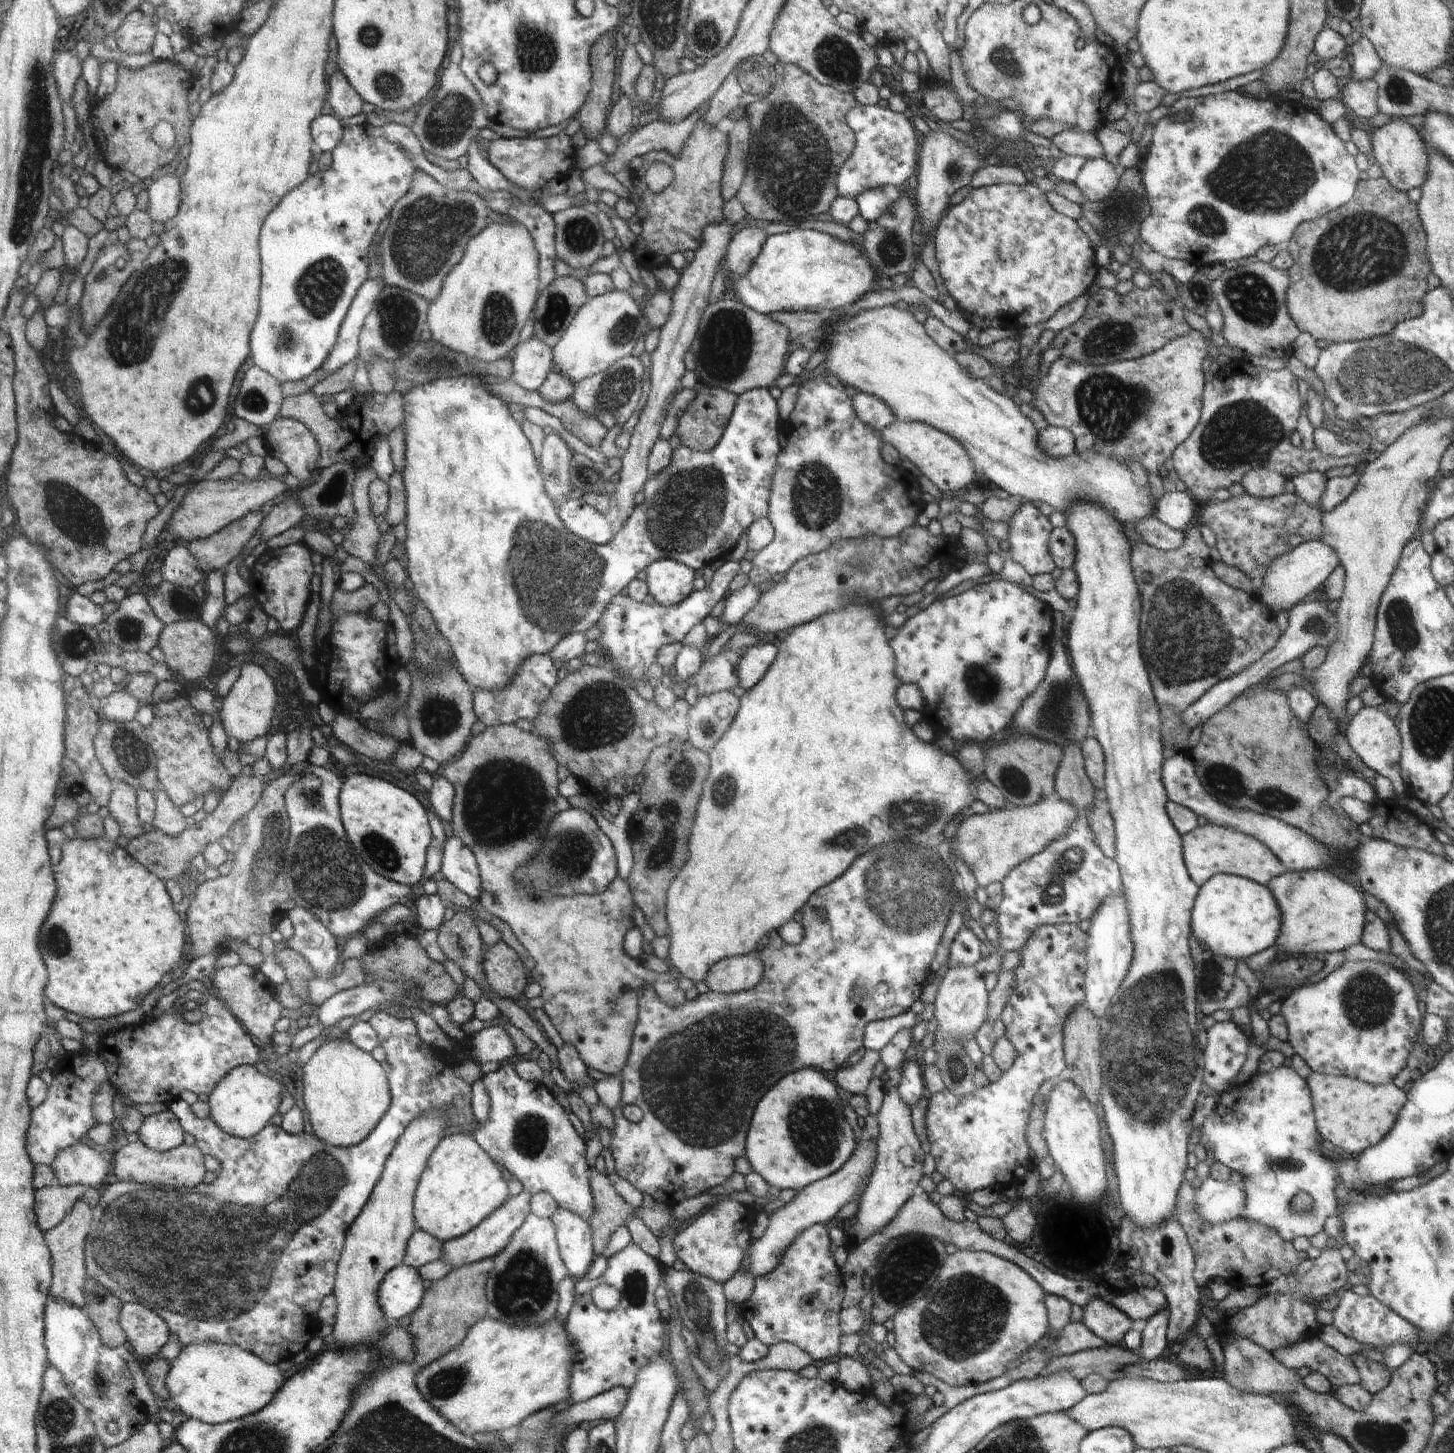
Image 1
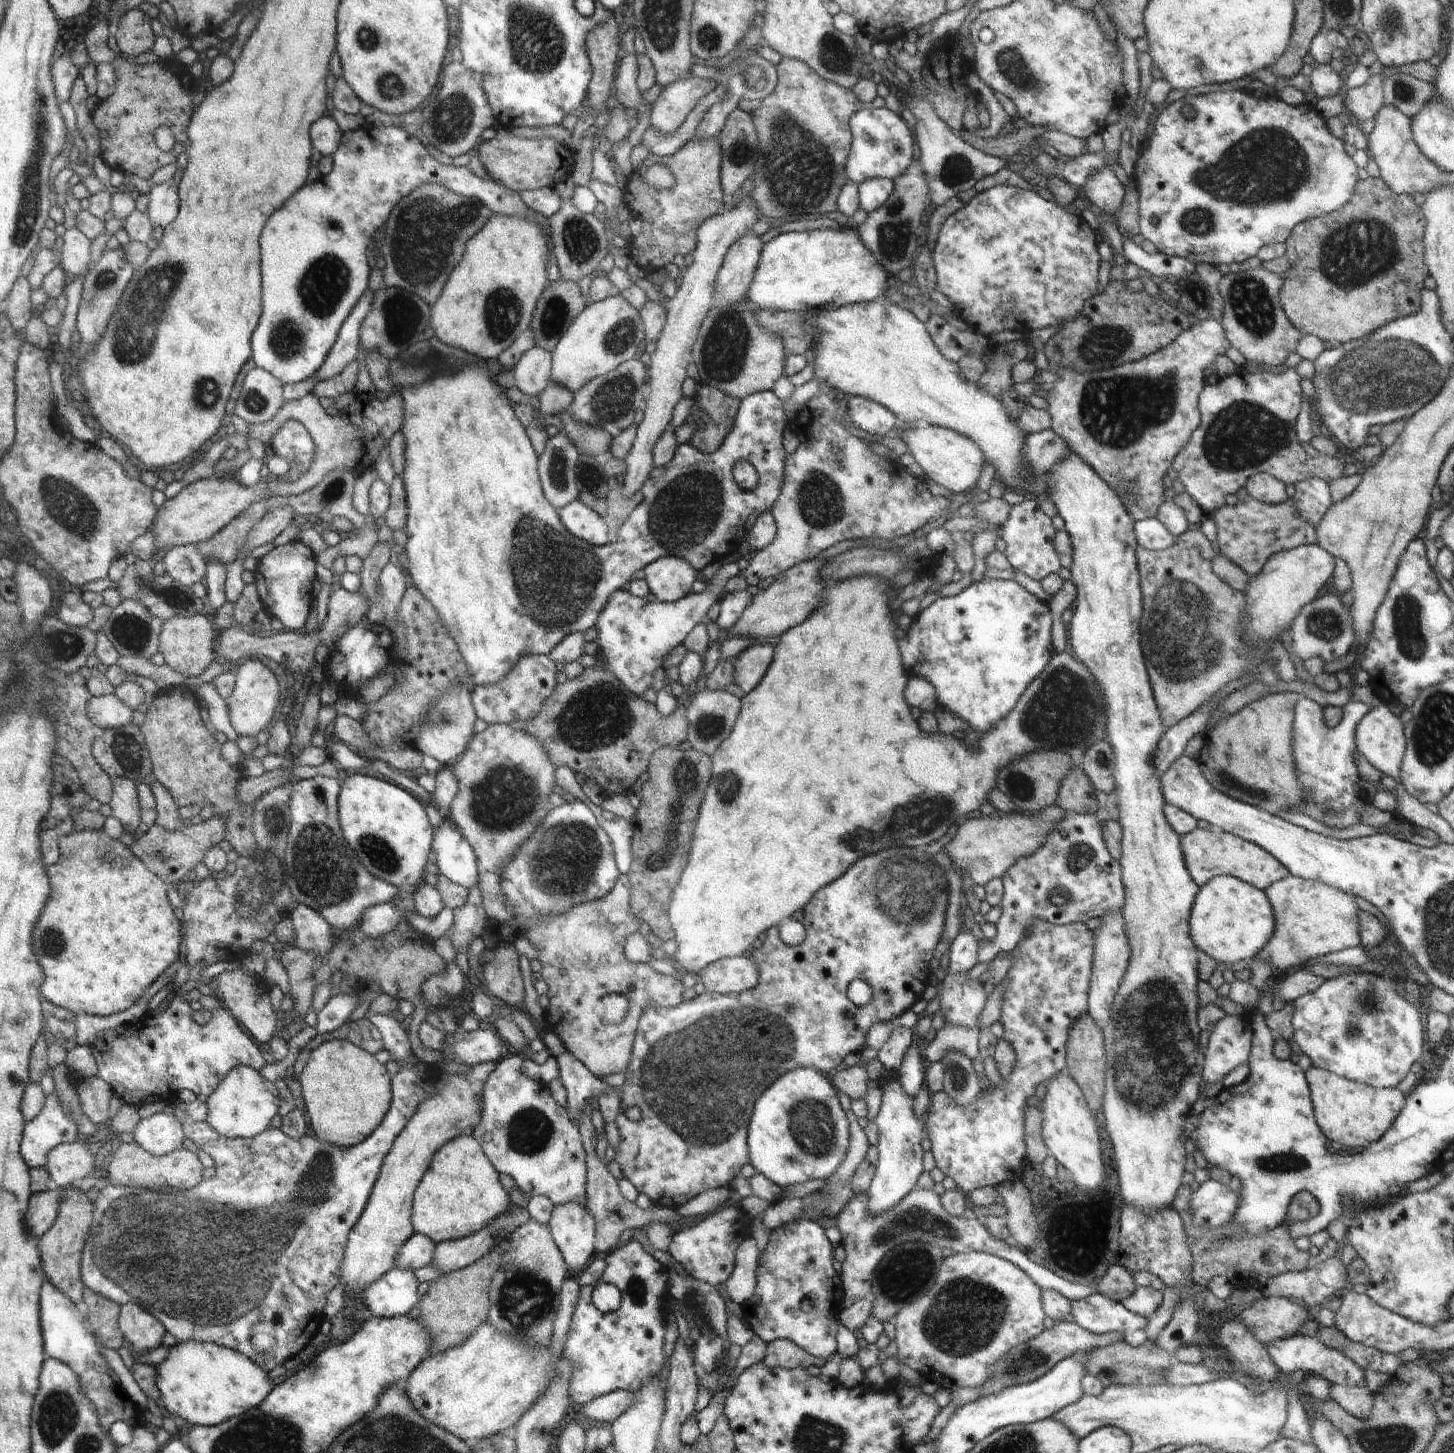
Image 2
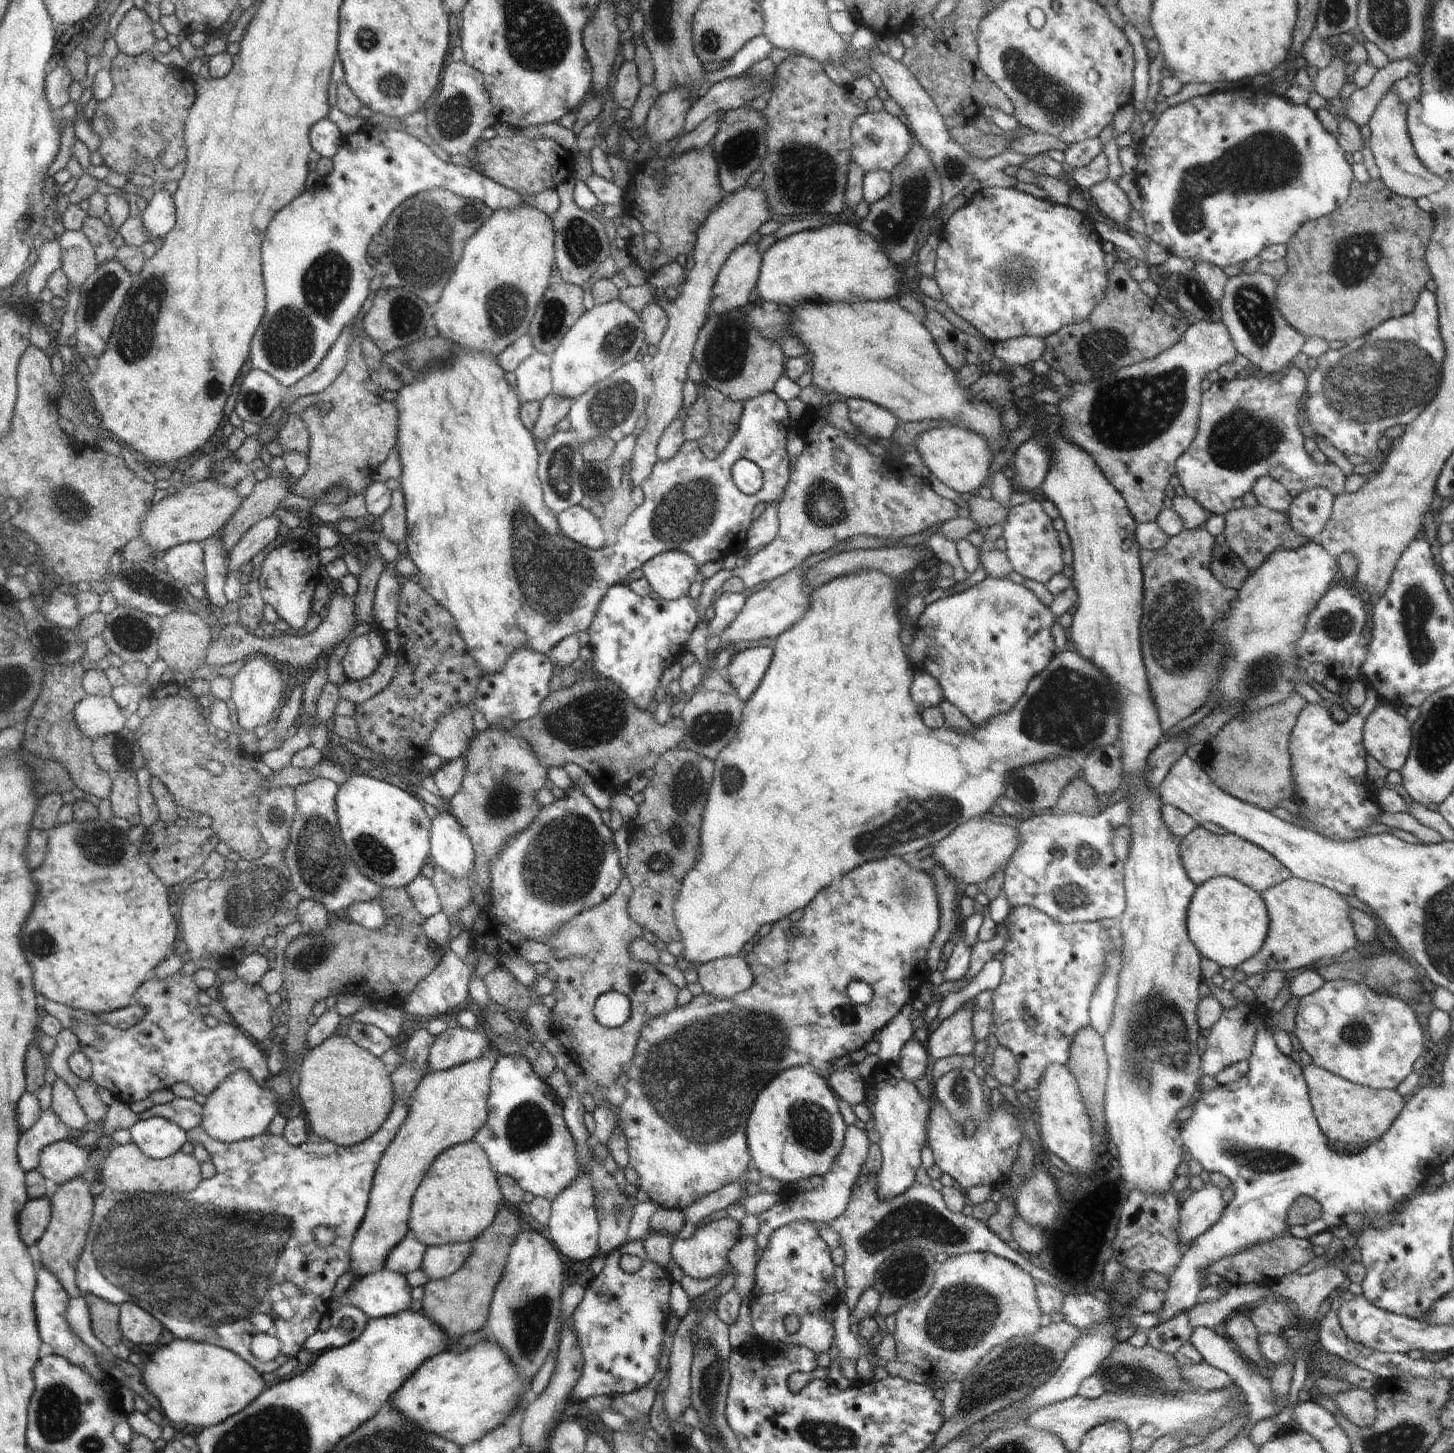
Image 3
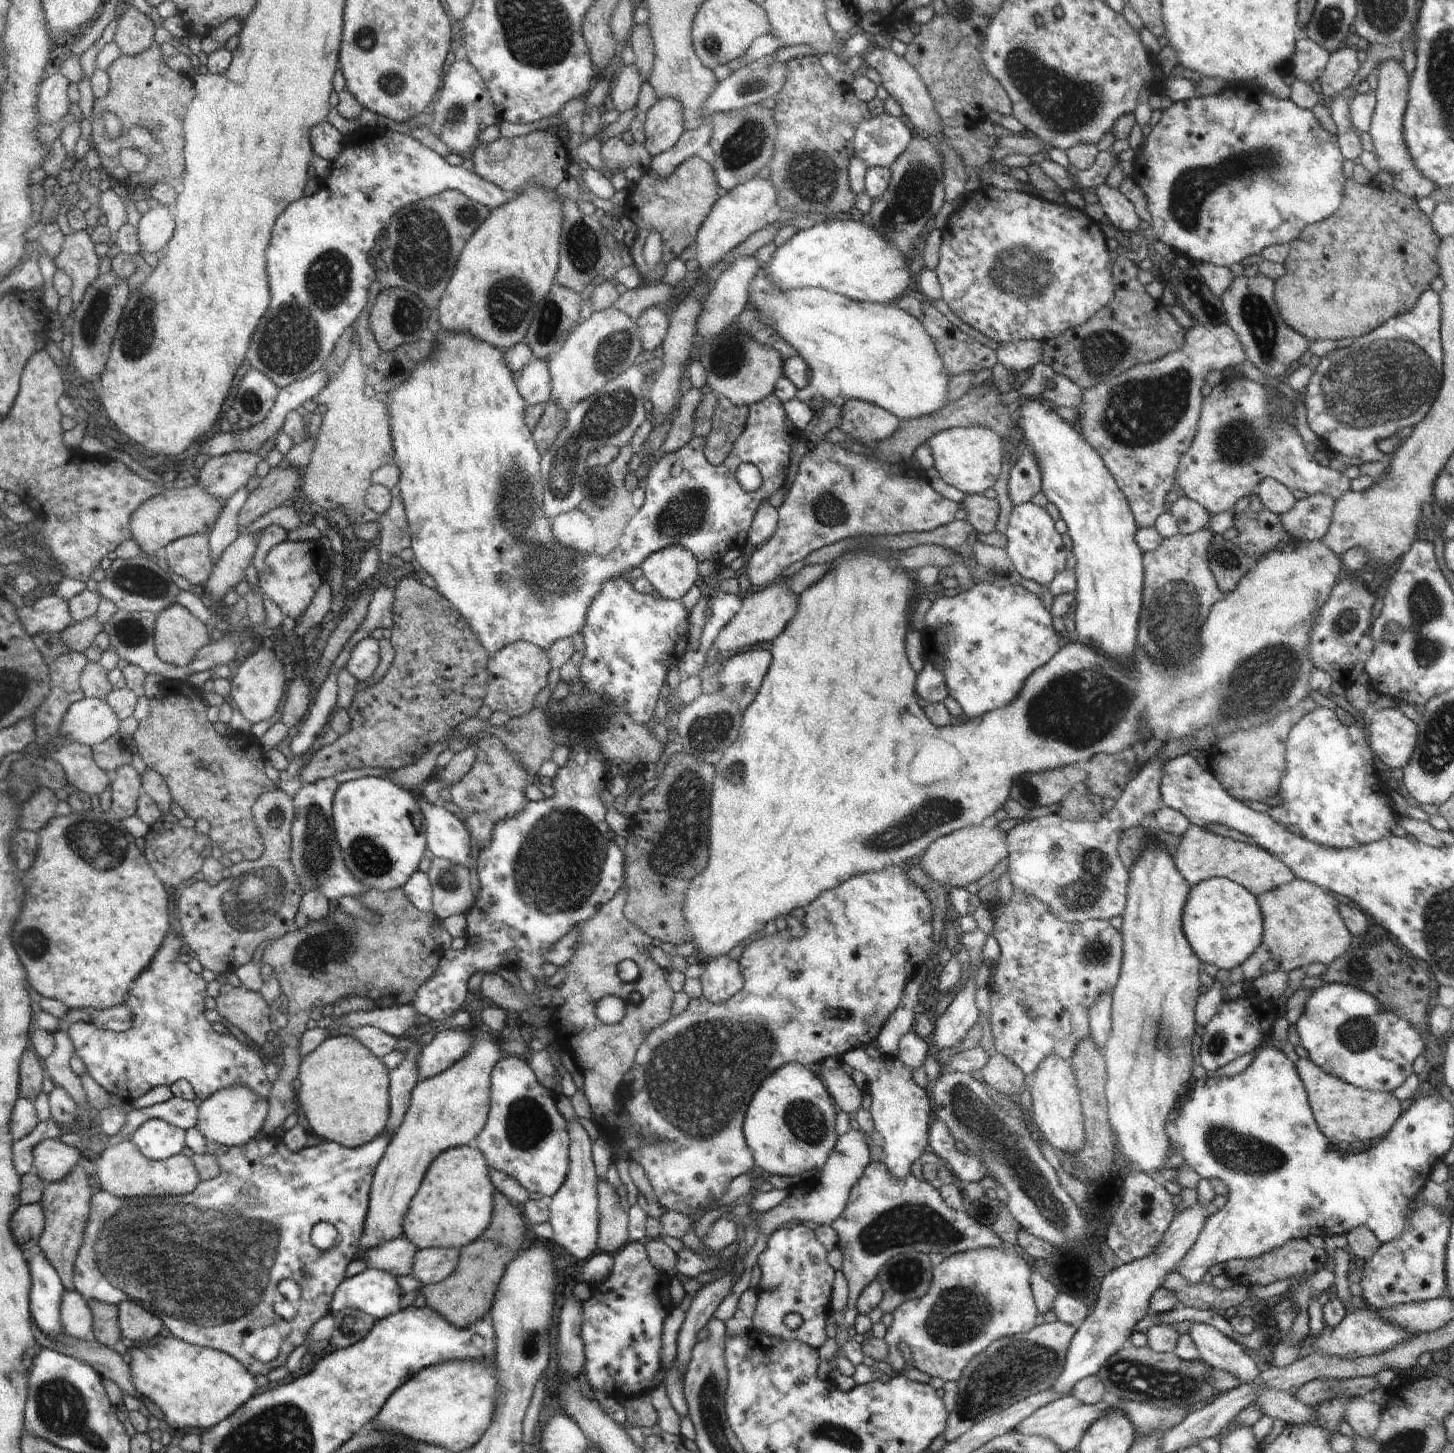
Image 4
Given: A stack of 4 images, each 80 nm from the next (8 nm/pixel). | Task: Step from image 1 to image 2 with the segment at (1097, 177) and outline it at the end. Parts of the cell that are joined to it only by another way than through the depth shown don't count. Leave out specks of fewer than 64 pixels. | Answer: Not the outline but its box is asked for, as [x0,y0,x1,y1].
[1080,164,1125,215]

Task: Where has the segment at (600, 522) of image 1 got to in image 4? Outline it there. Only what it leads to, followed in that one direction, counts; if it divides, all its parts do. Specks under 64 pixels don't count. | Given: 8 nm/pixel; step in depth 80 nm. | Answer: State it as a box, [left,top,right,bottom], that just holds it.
[551,508,595,553]

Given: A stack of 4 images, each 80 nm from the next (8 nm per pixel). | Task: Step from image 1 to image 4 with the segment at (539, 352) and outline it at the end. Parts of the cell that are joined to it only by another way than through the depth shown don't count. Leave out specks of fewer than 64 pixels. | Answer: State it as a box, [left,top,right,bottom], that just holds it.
[516,358,551,404]

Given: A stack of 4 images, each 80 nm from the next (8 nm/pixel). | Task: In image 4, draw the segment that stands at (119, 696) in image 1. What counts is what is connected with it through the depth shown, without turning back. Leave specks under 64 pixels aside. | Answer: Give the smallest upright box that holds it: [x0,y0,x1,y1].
[61,696,121,747]

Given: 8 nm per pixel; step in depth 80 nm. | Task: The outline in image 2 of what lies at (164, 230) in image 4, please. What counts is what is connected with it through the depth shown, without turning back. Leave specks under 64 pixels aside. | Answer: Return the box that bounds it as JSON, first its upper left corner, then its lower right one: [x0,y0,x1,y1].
[146,182,180,229]

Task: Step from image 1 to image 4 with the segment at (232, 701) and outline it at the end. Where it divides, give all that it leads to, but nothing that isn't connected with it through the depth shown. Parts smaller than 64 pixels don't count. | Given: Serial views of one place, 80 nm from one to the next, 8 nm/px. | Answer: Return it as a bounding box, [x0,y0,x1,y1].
[230,647,284,724]

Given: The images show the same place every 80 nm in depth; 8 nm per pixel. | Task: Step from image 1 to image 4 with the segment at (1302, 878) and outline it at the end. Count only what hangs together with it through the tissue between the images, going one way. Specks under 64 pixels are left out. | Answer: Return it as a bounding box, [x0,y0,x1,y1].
[1241,877,1353,981]

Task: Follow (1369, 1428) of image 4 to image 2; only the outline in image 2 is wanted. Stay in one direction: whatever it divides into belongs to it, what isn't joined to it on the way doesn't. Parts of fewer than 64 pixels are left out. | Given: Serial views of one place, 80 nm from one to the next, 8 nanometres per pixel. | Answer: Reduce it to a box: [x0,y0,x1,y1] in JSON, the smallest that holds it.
[1330,1385,1374,1419]

